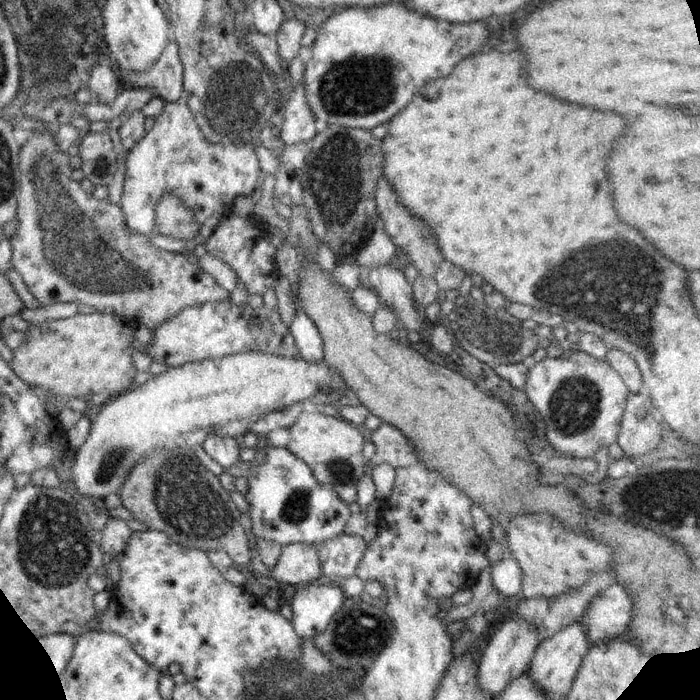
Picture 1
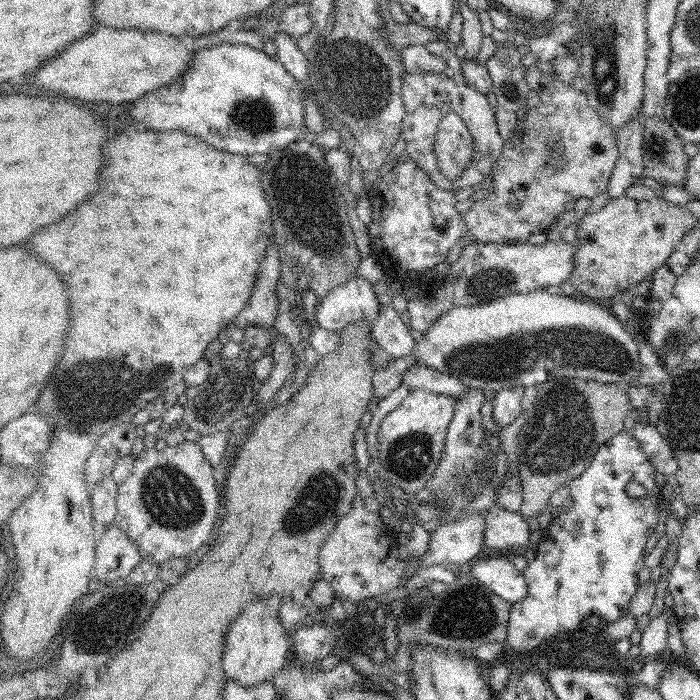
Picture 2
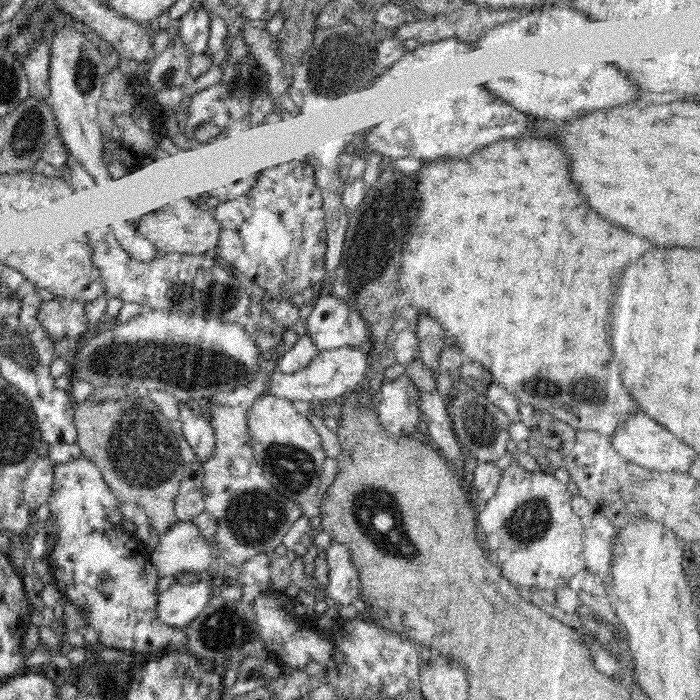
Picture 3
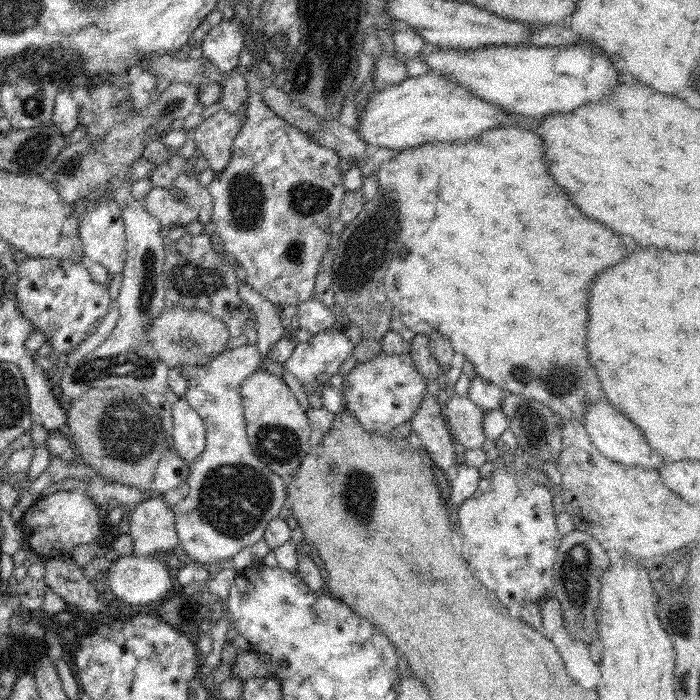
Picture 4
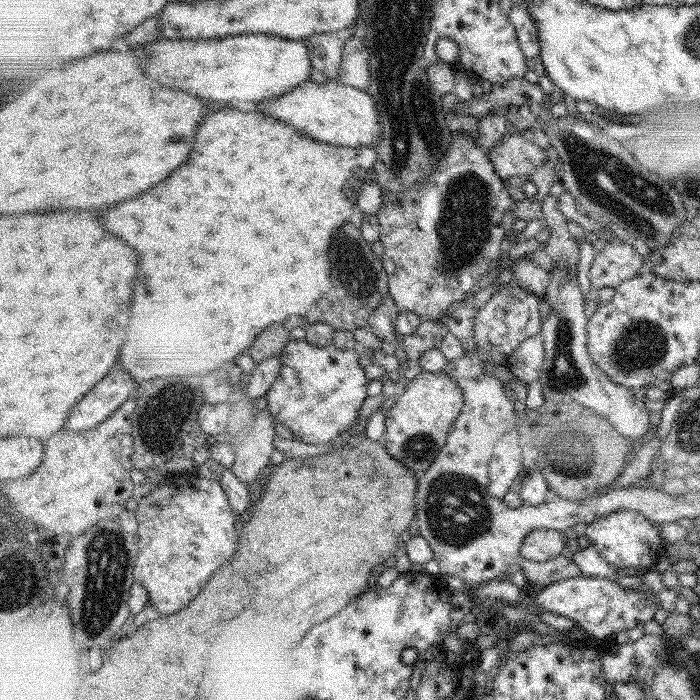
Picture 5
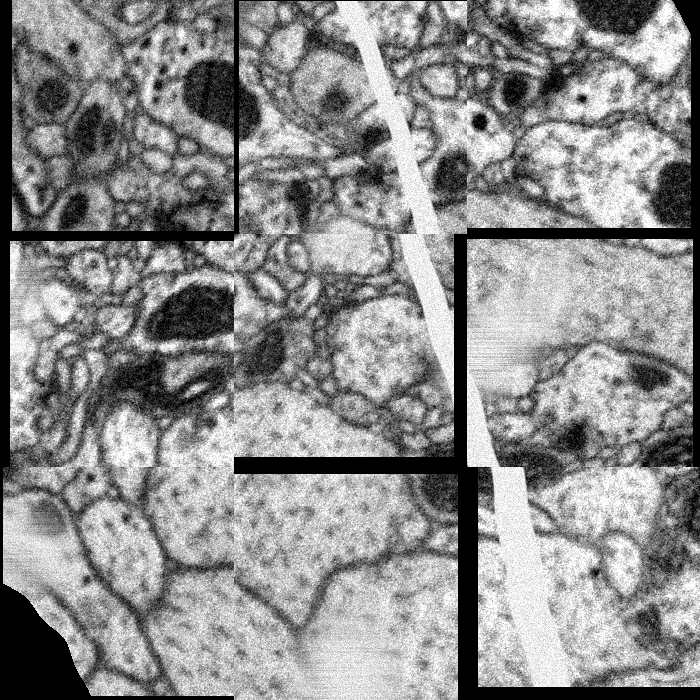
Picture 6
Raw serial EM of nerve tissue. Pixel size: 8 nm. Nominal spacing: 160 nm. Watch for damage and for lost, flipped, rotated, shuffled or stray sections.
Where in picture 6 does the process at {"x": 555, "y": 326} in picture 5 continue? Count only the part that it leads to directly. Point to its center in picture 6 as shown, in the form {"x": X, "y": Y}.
{"x": 284, "y": 50}

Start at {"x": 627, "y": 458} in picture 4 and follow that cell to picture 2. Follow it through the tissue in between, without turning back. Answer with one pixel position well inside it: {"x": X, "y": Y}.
{"x": 24, "y": 442}

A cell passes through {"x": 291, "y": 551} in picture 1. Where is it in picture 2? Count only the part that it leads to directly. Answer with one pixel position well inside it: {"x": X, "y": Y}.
{"x": 503, "y": 530}

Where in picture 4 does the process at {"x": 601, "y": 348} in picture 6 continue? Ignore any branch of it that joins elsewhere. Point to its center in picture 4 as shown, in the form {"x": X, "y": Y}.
{"x": 510, "y": 539}

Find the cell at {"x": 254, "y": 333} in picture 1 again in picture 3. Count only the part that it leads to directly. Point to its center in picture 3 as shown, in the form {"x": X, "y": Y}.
{"x": 192, "y": 284}

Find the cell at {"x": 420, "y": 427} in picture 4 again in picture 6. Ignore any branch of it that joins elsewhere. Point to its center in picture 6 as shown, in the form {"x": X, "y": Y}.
{"x": 516, "y": 381}

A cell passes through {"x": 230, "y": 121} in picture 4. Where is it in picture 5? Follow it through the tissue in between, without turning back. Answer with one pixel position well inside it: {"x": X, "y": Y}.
{"x": 514, "y": 156}

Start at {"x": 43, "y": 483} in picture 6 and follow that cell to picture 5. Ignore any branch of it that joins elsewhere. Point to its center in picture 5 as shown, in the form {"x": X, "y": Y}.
{"x": 355, "y": 67}

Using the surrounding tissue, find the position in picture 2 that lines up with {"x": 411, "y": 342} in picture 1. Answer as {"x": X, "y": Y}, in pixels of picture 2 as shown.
{"x": 290, "y": 368}

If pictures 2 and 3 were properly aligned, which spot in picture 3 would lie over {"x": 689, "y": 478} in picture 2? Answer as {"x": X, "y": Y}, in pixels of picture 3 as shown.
{"x": 13, "y": 490}

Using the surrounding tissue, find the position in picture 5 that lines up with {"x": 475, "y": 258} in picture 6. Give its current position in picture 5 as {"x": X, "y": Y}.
{"x": 375, "y": 502}

